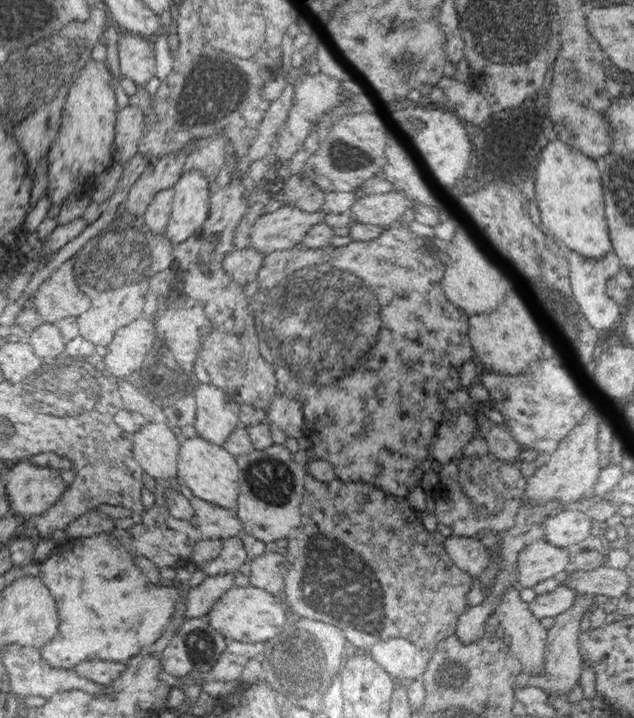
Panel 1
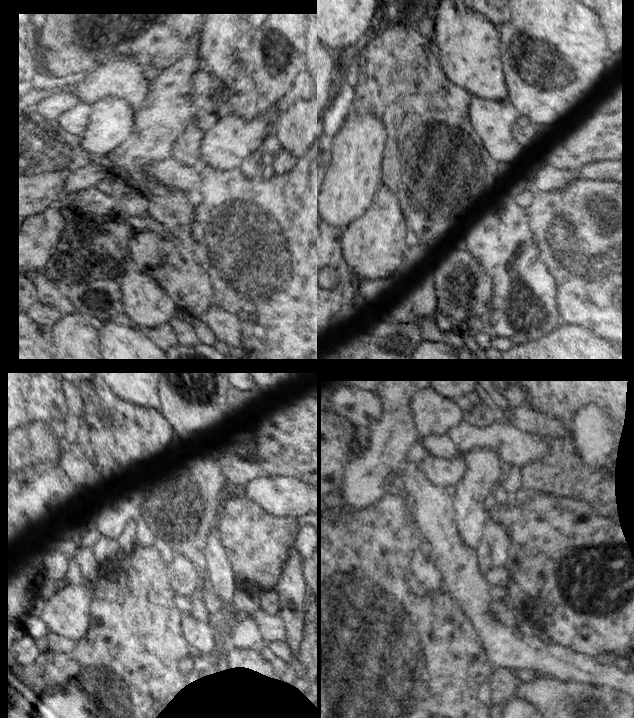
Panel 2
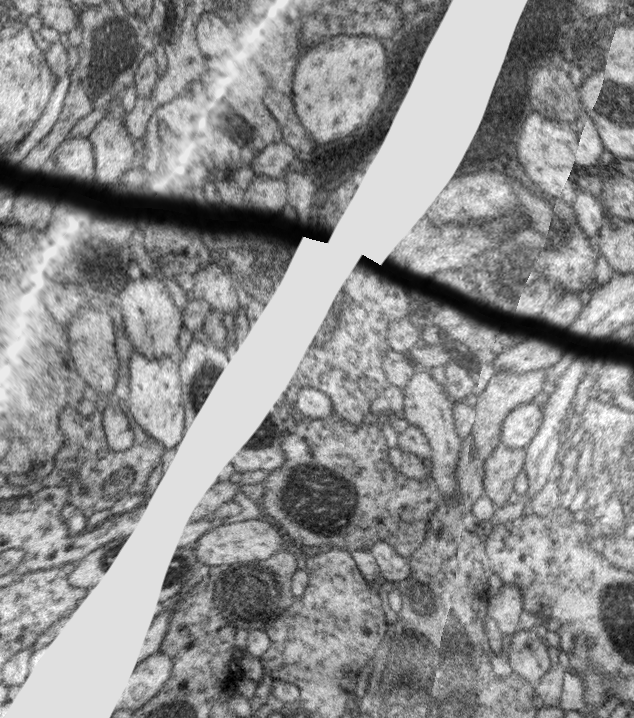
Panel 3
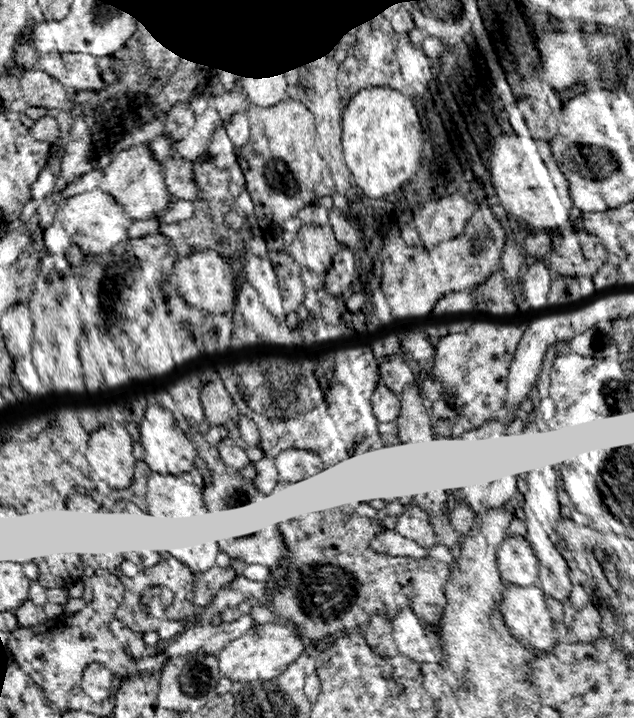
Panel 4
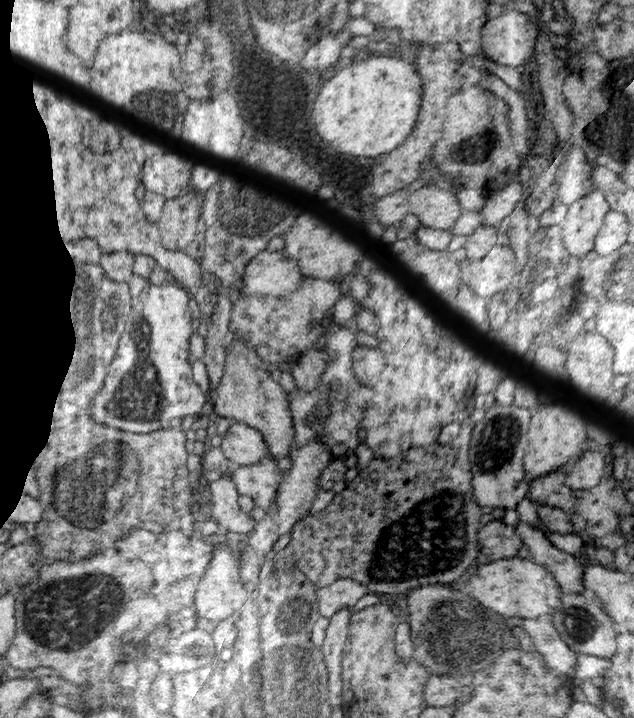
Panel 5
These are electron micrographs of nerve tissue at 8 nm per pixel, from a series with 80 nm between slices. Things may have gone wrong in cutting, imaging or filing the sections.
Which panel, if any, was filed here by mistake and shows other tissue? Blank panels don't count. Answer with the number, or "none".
none

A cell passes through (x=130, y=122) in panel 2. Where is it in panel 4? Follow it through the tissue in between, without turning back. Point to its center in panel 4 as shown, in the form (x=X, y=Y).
(x=133, y=179)

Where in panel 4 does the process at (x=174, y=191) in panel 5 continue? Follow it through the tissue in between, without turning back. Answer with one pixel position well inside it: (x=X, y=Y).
(x=582, y=254)

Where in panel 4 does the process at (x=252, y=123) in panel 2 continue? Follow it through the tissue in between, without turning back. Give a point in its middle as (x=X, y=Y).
(x=208, y=280)

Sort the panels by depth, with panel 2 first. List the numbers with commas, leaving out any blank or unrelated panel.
2, 1, 5, 3, 4

